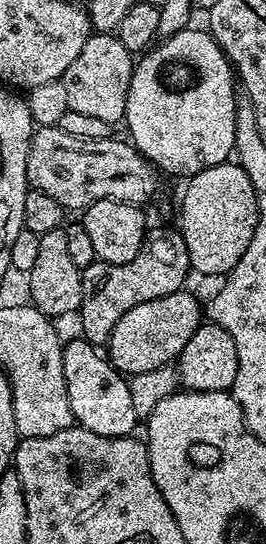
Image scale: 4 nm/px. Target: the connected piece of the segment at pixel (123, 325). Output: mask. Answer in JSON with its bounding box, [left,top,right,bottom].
[106,290,202,378]

